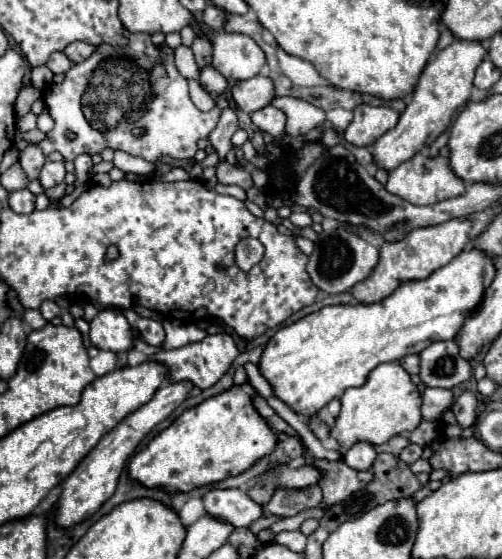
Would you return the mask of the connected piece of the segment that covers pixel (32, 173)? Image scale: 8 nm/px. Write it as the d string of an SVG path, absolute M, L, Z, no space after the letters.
M29 144L29 146L21 152L21 156L19 156L19 162L21 162L25 174L29 176L29 180L39 176L41 166L45 164L45 160L47 160L47 156L43 154L43 150L41 150L37 144Z

